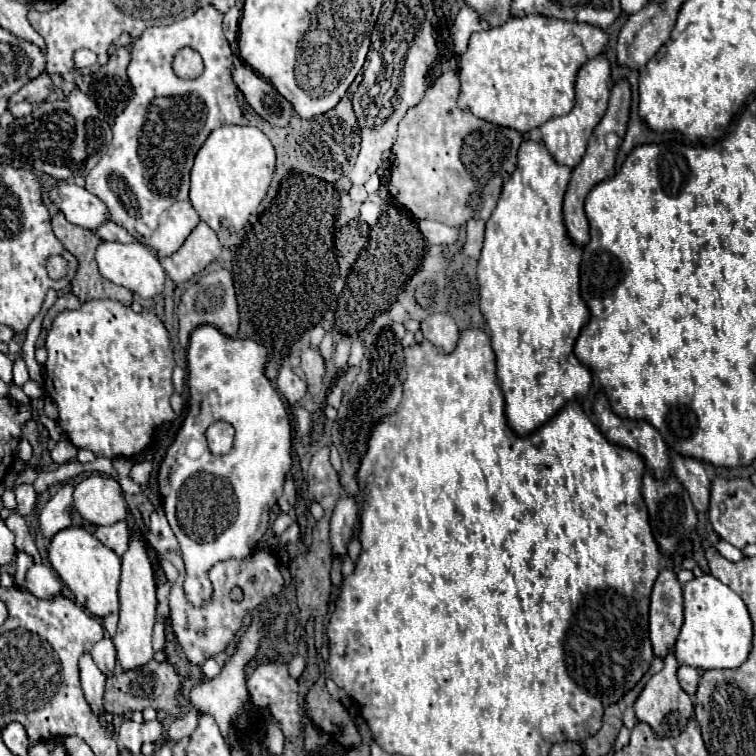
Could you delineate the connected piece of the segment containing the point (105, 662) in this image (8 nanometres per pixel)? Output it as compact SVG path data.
M103 637L103 639L91 649L91 657L93 657L95 665L101 669L101 673L111 675L113 669L115 669L115 663L117 663L115 647L113 647L111 637Z

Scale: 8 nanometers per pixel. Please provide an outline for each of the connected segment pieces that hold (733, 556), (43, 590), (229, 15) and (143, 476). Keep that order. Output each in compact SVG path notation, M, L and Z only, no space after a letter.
M717 541L717 543L715 543L715 549L717 549L725 559L729 559L729 561L741 561L741 559L745 559L745 553L743 553L741 549L733 547L733 545L727 543L727 541Z
M35 563L27 571L25 589L29 593L33 593L35 597L49 599L49 597L57 597L57 593L61 593L63 585L61 585L61 581L59 581L59 577L55 575L53 569L49 569L47 565L37 565Z
M231 7L231 9L223 15L223 31L225 31L225 37L229 39L229 43L233 43L233 41L237 39L239 17L241 17L241 11L239 11L237 7Z
M141 461L141 463L133 465L129 477L135 477L135 483L145 485L149 481L149 473L151 473L151 463L149 461Z

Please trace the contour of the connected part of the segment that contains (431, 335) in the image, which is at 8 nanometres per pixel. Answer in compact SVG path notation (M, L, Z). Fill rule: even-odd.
M435 313L421 323L425 341L437 347L443 353L451 353L459 341L459 329L455 321L445 313Z

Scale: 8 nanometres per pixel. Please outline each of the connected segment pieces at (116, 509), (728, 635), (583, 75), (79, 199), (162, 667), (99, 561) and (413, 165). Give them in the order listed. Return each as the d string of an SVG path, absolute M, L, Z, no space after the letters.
M91 475L77 483L73 505L93 525L113 525L127 517L127 503L121 485L103 475Z
M701 575L687 585L683 585L683 597L685 597L685 621L681 627L681 633L675 643L675 657L679 665L691 665L695 669L737 669L739 665L745 663L749 651L751 651L751 639L753 639L753 629L751 629L751 617L749 611L743 603L743 599L731 591L725 583L711 575Z
M605 55L591 59L589 63L585 63L579 69L575 93L577 93L577 103L567 115L549 119L539 127L541 129L541 141L543 141L545 149L551 153L551 157L559 165L565 165L569 169L575 169L579 165L579 161L585 153L587 141L589 141L593 129L597 127L597 123L601 121L601 117L605 115L605 109L607 109L607 101L609 101L609 93L611 93L611 67L609 67Z
M63 181L61 185L55 185L49 195L73 225L95 231L109 221L109 209L105 209L105 203L83 187Z
M159 663L155 671L129 671L129 673L113 675L113 677L107 677L103 707L111 715L143 711L145 707L153 707L155 711L165 711L167 715L177 715L179 713L179 707L177 707L179 687L181 687L181 677L175 675L167 663Z
M67 527L61 529L49 543L49 561L63 583L73 591L75 601L85 605L95 617L105 617L109 613L119 611L117 585L121 573L121 559L111 549L107 549L97 537L93 537L83 527Z
M445 71L425 93L425 97L407 111L405 119L401 121L399 125L399 135L397 135L397 141L393 145L393 161L391 161L391 179L389 179L389 193L393 195L395 201L399 201L403 207L407 207L415 219L433 219L433 221L439 221L439 223L445 223L445 225L451 225L451 227L461 227L467 219L483 219L487 221L497 205L497 199L501 195L501 189L503 189L503 183L513 175L513 169L517 167L517 151L521 147L521 141L523 141L523 133L515 131L515 129L509 129L509 127L501 127L501 125L493 125L489 121L483 121L483 119L477 119L473 113L469 111L461 111L457 107L457 97L461 93L461 85L459 85L459 77L457 73L453 71Z

